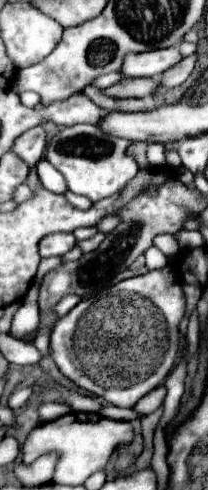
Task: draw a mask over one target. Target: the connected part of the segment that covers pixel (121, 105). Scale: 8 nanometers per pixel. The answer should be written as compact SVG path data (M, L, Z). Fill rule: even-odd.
M86 87L84 93L102 109L106 111L124 111L124 113L138 113L138 111L146 111L144 99L112 99L100 93L98 87Z

